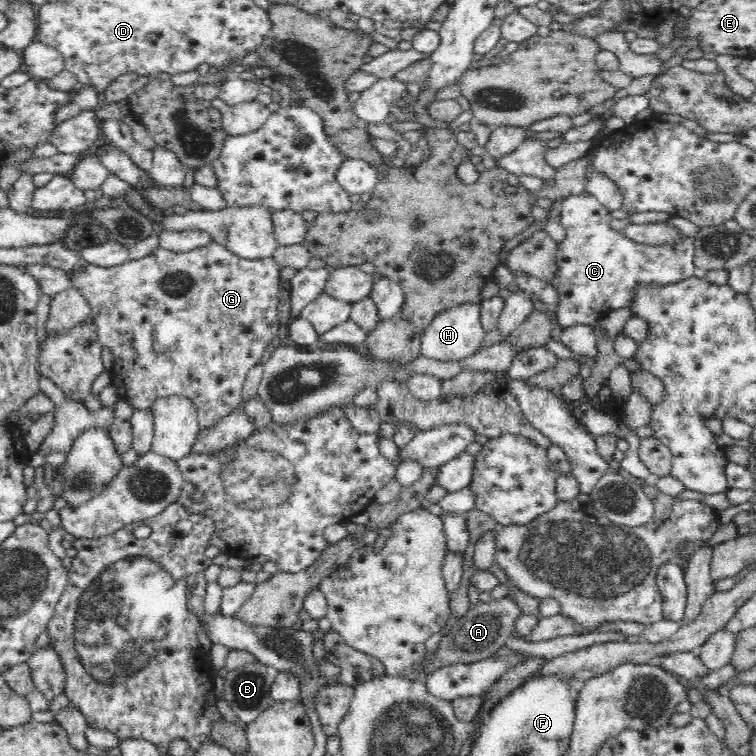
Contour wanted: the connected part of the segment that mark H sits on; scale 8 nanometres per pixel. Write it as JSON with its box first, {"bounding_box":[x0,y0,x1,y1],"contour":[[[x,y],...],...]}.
{"bounding_box":[421,303,486,360],"contour":[[[465,303],[438,313],[421,333],[421,355],[432,360],[462,360],[482,346],[486,331],[481,325],[481,304]]]}

